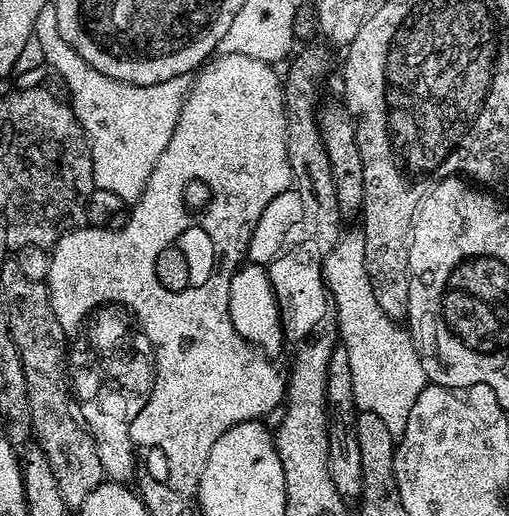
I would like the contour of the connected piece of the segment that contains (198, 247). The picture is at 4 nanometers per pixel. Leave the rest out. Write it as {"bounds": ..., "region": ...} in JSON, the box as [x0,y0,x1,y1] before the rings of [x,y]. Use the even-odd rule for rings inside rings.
{"bounds":[44,54,292,498],"region":[[[218,54],[213,57],[193,77],[190,91],[186,93],[186,100],[180,110],[180,118],[176,122],[176,130],[172,130],[172,138],[160,154],[152,174],[148,178],[146,188],[139,200],[133,201],[130,217],[123,228],[115,226],[83,226],[73,228],[71,232],[65,232],[54,247],[49,249],[50,265],[46,268],[44,283],[50,292],[50,305],[56,314],[56,322],[60,322],[63,332],[73,334],[76,325],[84,318],[84,314],[90,312],[90,304],[97,306],[98,300],[126,300],[126,304],[134,304],[138,308],[138,316],[146,320],[146,332],[150,332],[150,340],[158,344],[158,364],[162,364],[162,380],[158,380],[158,392],[154,392],[154,400],[150,400],[150,408],[138,416],[137,424],[134,424],[134,432],[131,438],[139,449],[155,448],[162,452],[166,459],[166,468],[170,473],[164,476],[167,484],[176,494],[187,498],[197,497],[200,478],[204,474],[204,466],[208,462],[208,454],[212,454],[212,446],[216,446],[216,438],[232,426],[236,426],[245,420],[262,420],[266,415],[277,409],[283,403],[286,395],[286,380],[278,373],[278,368],[273,364],[274,360],[269,355],[263,354],[258,348],[251,345],[241,337],[233,328],[229,318],[229,283],[233,280],[233,274],[249,250],[249,240],[256,230],[257,220],[263,214],[265,207],[282,191],[289,189],[292,184],[289,168],[288,150],[286,149],[286,112],[285,98],[283,96],[283,81],[273,67],[256,58],[248,58],[244,54]],[[194,180],[194,196],[186,192],[190,183]]]}

